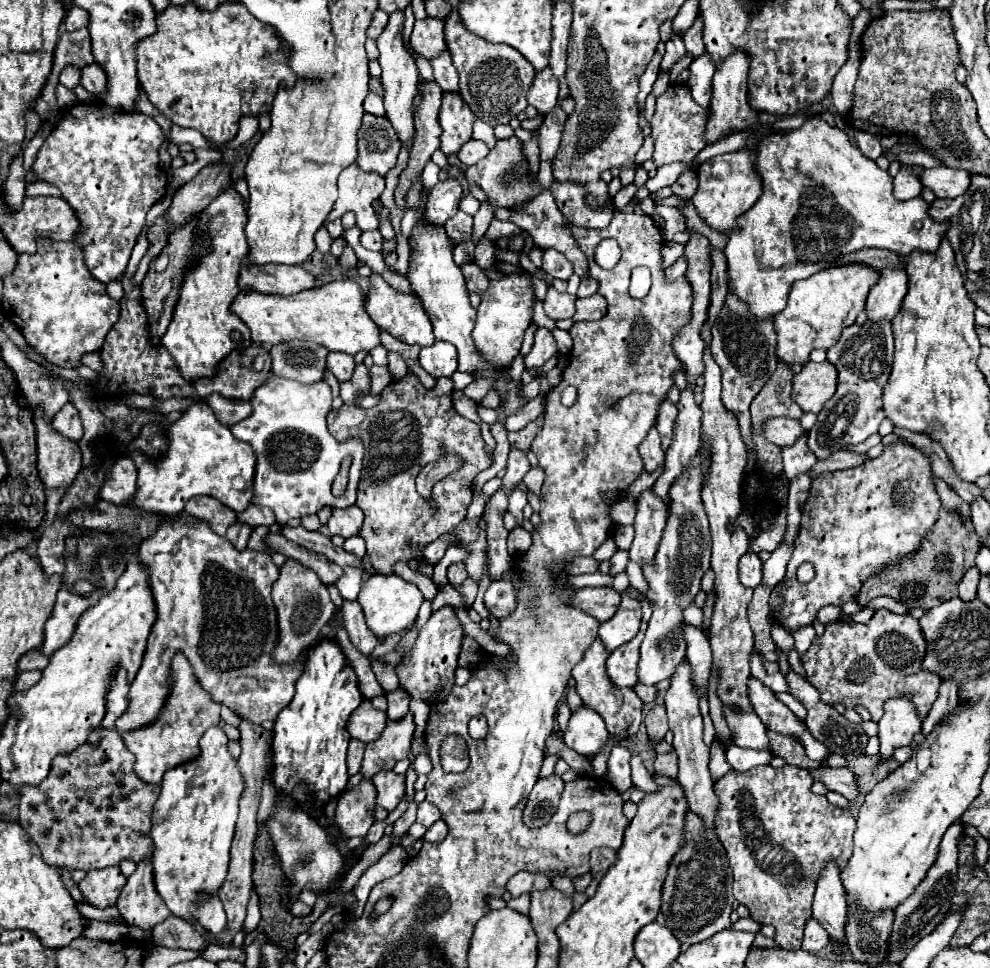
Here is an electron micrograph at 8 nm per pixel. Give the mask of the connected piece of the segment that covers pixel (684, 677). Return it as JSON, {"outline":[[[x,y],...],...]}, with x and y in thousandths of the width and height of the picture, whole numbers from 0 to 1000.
{"outline":[[[691,682],[683,694],[679,696],[679,707],[673,715],[671,721],[673,727],[673,736],[675,736],[675,748],[677,754],[681,756],[681,775],[685,779],[685,808],[691,814],[691,822],[695,826],[695,835],[703,841],[709,843],[709,847],[713,849],[713,853],[721,853],[721,843],[723,843],[723,835],[725,835],[725,824],[721,820],[721,806],[715,798],[715,785],[717,785],[717,773],[709,767],[709,740],[705,733],[705,719],[703,719],[703,711],[699,707],[699,694],[697,694],[697,684]]]}

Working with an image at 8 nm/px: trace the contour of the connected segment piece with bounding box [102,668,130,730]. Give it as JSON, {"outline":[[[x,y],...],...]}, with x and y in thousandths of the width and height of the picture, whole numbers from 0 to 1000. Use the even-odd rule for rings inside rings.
{"outline":[[[119,690],[119,694],[117,694],[117,698],[115,698],[115,702],[113,702],[113,711],[111,711],[111,715],[109,715],[109,736],[107,736],[107,742],[103,744],[103,750],[107,750],[109,754],[113,754],[113,746],[115,744],[119,744],[121,740],[123,740],[123,736],[127,733],[127,729],[129,729],[129,711],[131,711],[131,707],[129,707],[129,702],[127,702],[127,694],[125,694],[125,690]]]}

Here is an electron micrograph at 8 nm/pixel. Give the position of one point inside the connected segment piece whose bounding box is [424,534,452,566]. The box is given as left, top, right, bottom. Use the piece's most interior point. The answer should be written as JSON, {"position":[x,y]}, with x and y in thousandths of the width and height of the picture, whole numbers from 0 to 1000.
{"position":[437,571]}

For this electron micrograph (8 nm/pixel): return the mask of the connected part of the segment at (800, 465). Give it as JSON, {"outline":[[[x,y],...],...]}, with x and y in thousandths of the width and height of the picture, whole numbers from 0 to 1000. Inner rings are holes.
{"outline":[[[810,448],[800,461],[790,463],[790,479],[792,479],[792,492],[800,496],[806,490],[814,490],[820,479],[824,477],[824,471],[816,463],[816,452]]]}

